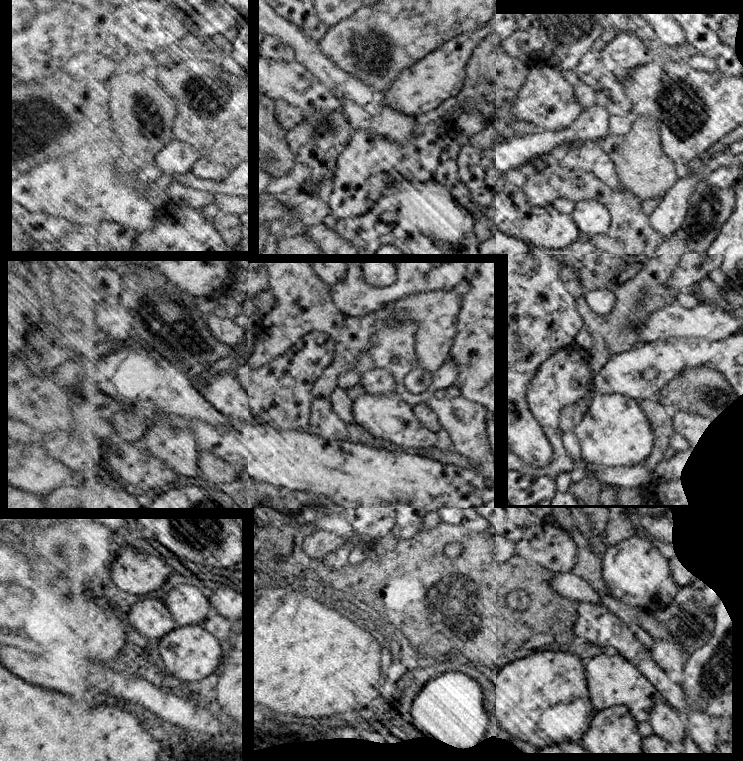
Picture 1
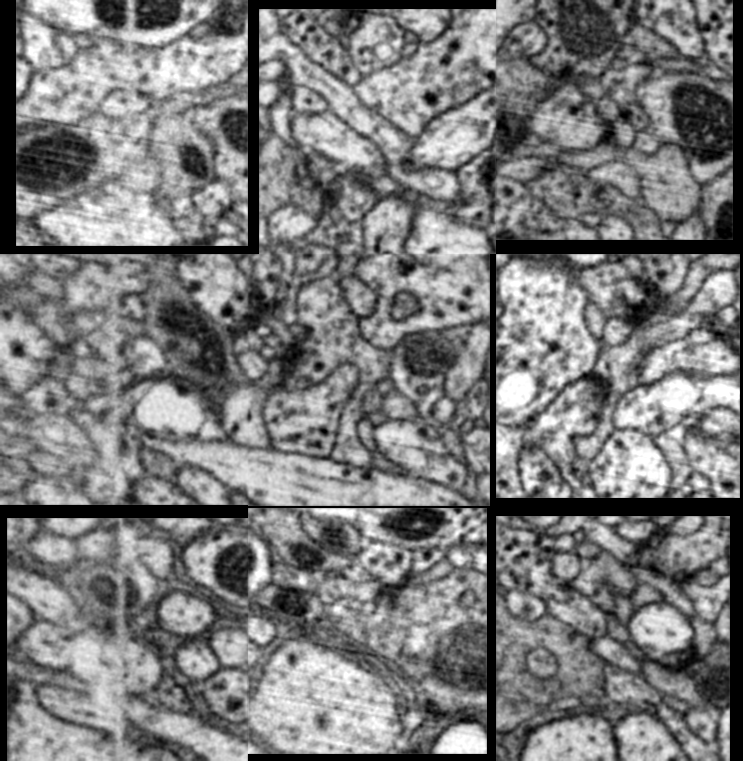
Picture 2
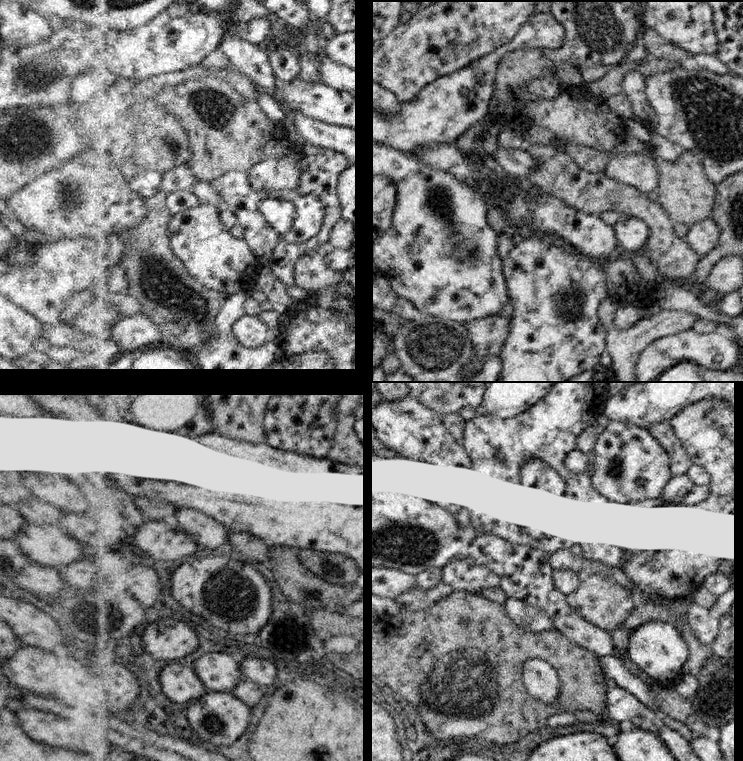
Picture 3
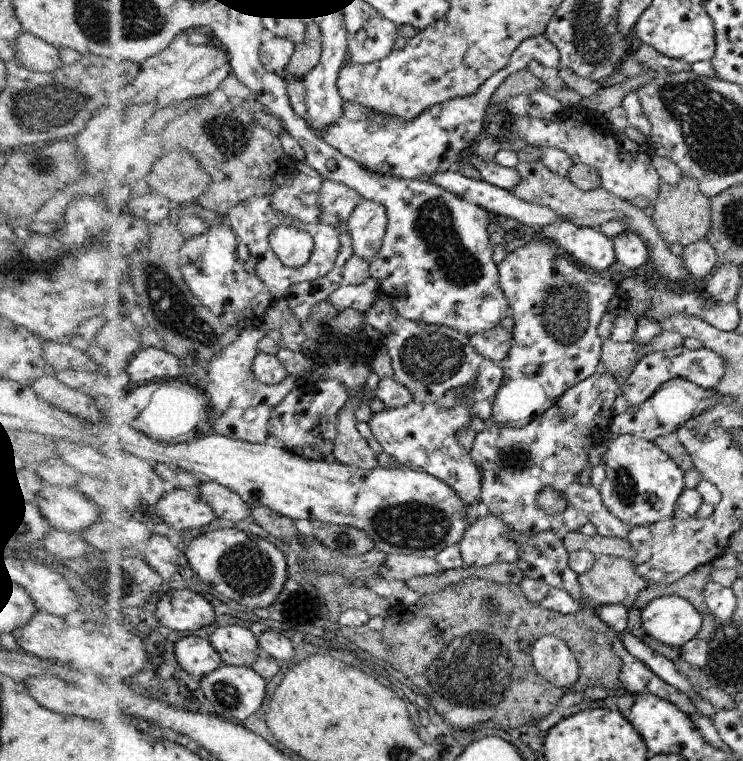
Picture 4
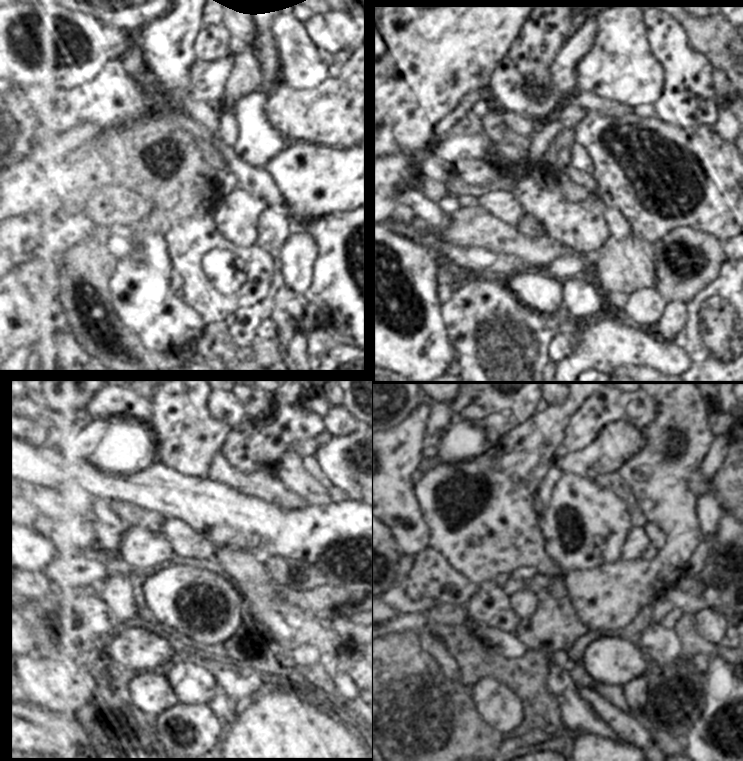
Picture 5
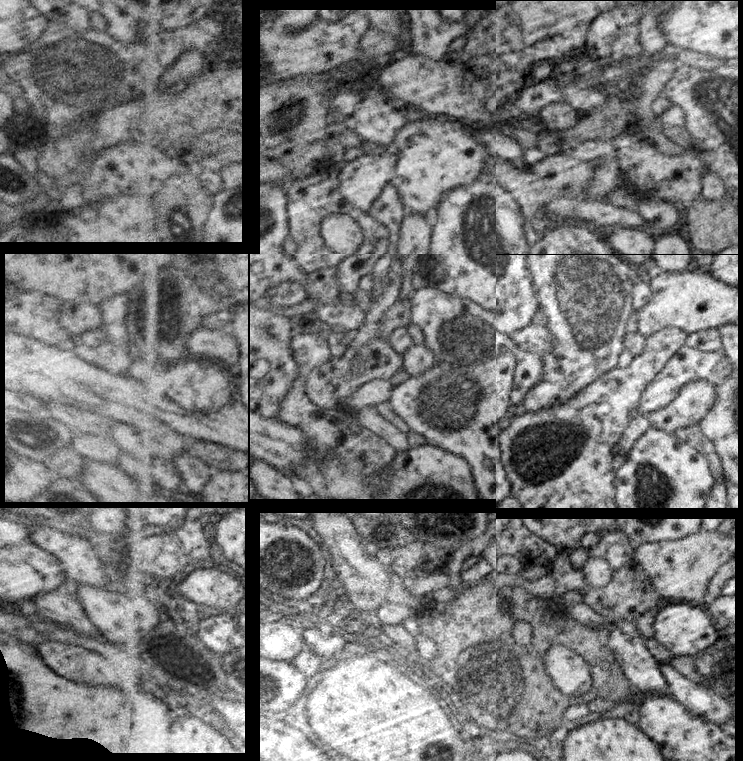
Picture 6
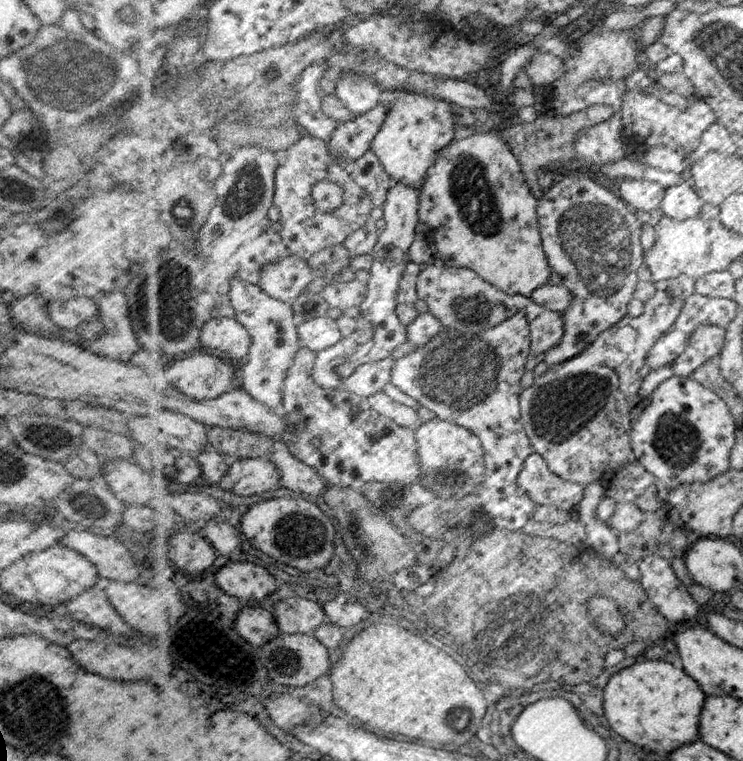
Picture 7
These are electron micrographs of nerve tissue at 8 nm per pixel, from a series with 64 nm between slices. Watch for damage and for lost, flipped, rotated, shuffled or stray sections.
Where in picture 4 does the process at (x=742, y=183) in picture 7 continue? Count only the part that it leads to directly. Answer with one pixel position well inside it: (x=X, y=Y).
(x=683, y=213)

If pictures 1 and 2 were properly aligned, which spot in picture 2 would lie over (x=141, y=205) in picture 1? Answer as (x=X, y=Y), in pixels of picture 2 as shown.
(x=179, y=241)

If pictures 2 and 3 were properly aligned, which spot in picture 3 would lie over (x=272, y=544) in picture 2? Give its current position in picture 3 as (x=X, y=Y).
(x=270, y=579)

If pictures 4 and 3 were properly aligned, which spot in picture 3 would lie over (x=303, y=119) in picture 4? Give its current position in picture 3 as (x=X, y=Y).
(x=289, y=90)

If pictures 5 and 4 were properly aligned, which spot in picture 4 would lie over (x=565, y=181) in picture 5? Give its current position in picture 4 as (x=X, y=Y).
(x=620, y=136)

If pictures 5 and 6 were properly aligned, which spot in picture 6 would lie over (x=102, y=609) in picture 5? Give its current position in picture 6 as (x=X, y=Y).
(x=172, y=546)

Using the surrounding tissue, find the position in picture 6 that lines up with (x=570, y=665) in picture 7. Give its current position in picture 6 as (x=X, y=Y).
(x=530, y=718)

